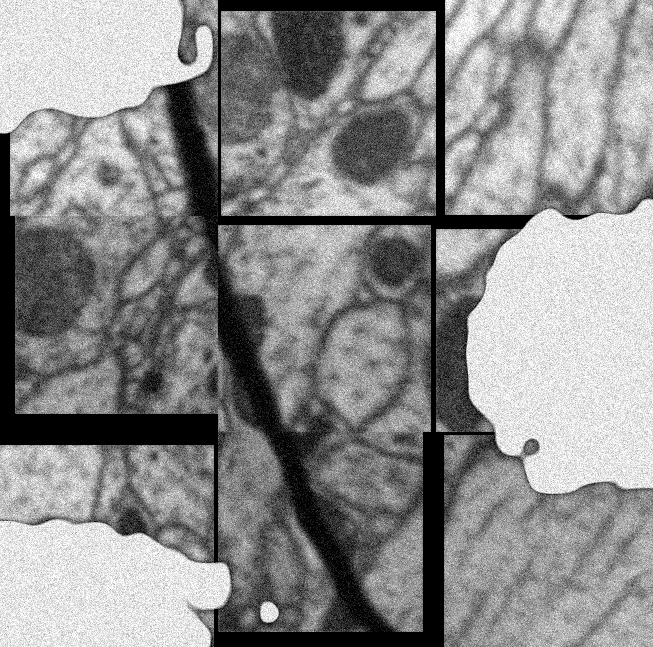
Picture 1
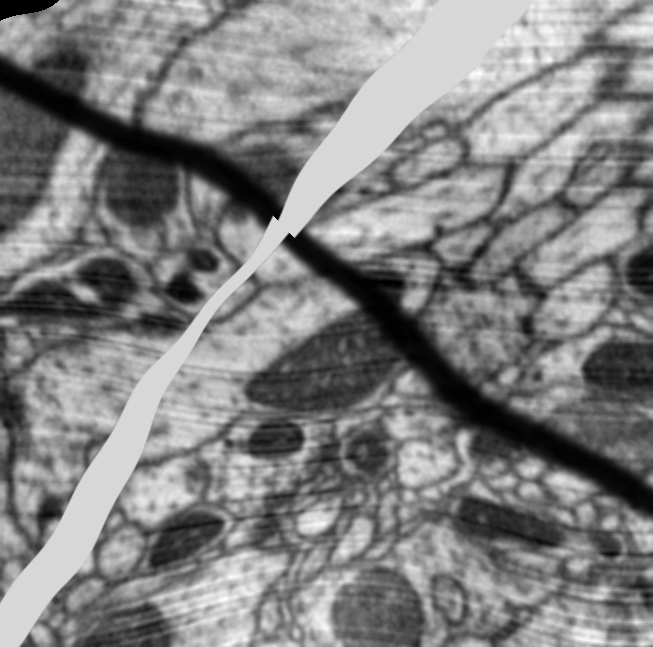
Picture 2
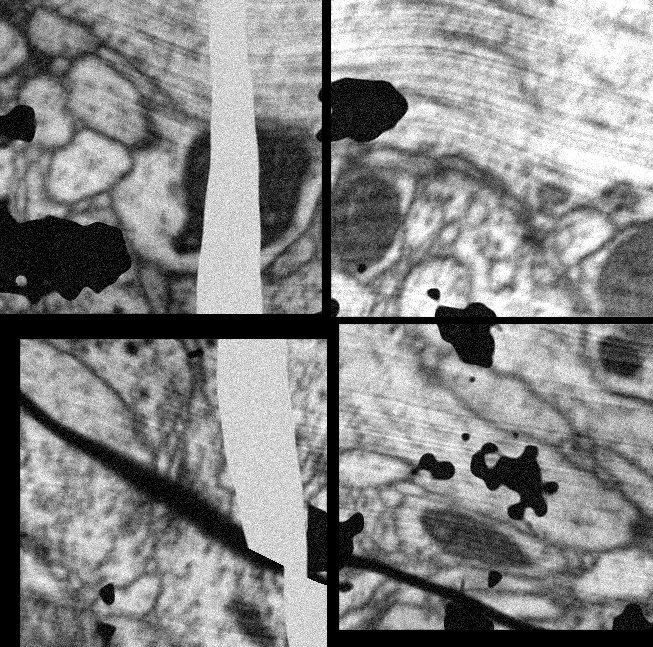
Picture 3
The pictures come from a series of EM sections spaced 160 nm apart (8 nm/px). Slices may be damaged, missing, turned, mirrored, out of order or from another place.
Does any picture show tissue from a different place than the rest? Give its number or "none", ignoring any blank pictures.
none

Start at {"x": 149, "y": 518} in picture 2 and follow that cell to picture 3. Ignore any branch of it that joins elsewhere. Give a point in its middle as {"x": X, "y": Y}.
{"x": 87, "y": 163}

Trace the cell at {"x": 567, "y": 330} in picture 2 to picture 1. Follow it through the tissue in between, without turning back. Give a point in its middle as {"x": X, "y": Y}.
{"x": 391, "y": 74}

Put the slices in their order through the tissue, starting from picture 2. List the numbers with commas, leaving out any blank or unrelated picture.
2, 1, 3

